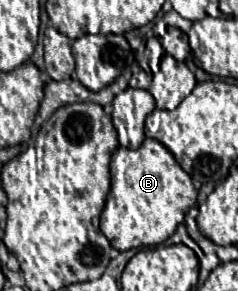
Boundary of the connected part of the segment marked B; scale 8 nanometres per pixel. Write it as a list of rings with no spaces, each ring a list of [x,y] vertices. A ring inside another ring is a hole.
[[[146,138],[138,150],[118,148],[112,154],[110,174],[112,188],[100,214],[100,230],[116,250],[162,244],[196,204],[192,178],[172,158],[172,152],[154,138]]]

